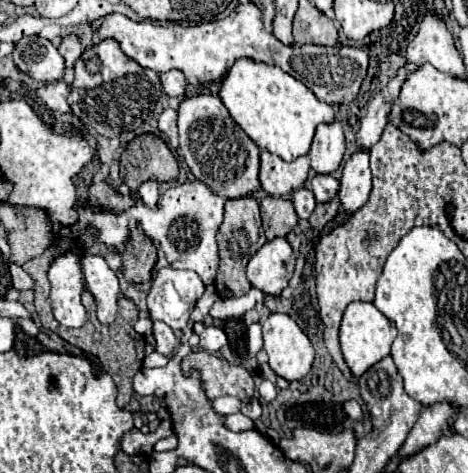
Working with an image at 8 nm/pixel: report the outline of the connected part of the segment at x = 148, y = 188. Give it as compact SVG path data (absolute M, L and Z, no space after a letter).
M145 181L141 187L139 187L139 197L141 197L141 201L145 203L145 205L149 205L149 207L155 207L157 203L159 203L159 183L157 181Z

